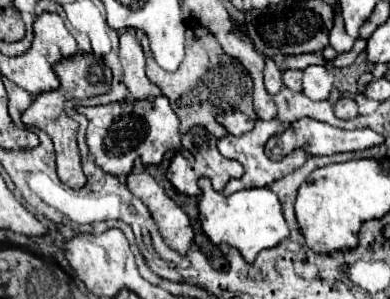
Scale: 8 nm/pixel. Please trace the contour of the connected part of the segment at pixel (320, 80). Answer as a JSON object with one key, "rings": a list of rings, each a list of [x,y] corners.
{"rings":[[[321,65],[303,71],[303,93],[313,101],[325,101],[333,89],[333,73]]]}

